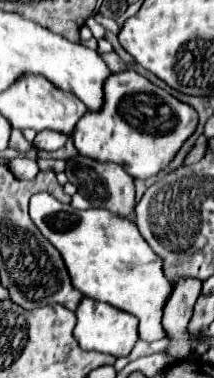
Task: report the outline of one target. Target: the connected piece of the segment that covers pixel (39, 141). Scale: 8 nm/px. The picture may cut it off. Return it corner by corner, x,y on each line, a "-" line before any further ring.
42,130
34,138
34,146
40,150
60,150
66,144
68,136
56,130

